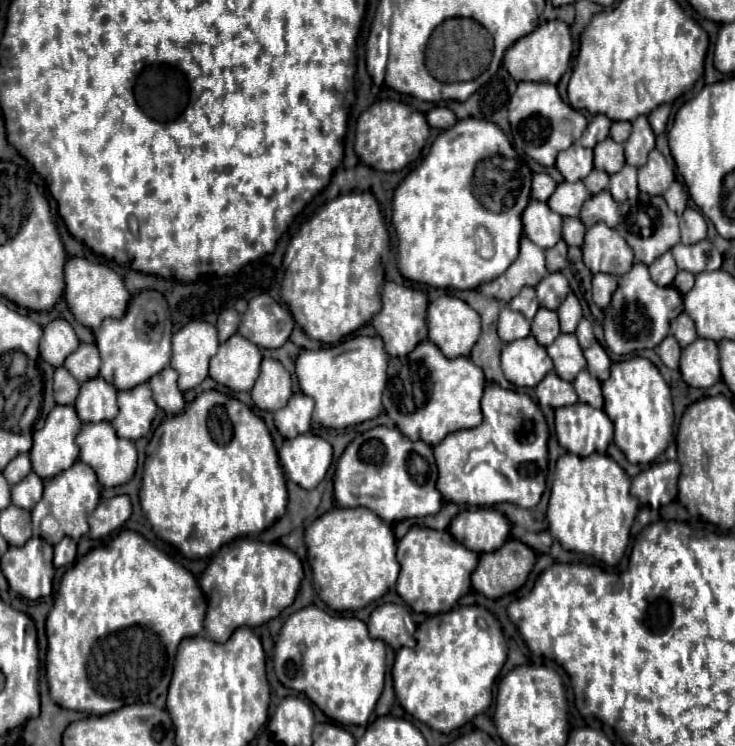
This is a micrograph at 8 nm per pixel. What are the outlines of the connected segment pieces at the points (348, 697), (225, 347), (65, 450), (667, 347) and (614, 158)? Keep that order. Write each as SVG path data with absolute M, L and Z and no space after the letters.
M311 604L291 614L281 626L273 664L283 686L307 694L335 722L367 726L383 690L385 644L371 640L359 618L333 616Z
M233 334L211 358L209 376L231 390L249 392L259 376L261 358L261 350L253 342L241 334Z
M55 406L47 416L45 426L33 434L33 448L29 452L33 472L39 474L43 480L47 480L47 478L53 478L55 474L59 474L59 470L67 470L67 466L73 466L79 458L79 446L75 442L79 430L81 430L81 420L75 414L75 408L73 406Z
M667 336L659 348L657 348L659 358L663 360L663 364L667 368L679 368L679 356L681 356L681 346L677 344L677 340L673 336Z
M605 138L595 146L595 168L603 170L607 174L615 174L623 168L625 156L623 156L623 144L613 142L611 138Z

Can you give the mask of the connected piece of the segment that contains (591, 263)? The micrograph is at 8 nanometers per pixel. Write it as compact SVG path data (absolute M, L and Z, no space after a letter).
M597 222L587 230L581 248L585 266L593 274L609 272L621 276L633 266L633 254L627 242L623 242L617 230L603 226L603 222Z

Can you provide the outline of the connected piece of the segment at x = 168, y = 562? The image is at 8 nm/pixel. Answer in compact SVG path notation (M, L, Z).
M121 530L113 540L89 550L79 562L75 562L61 580L61 586L54 595L54 605L51 614L47 616L47 680L49 680L49 692L51 698L69 710L81 710L81 712L89 712L89 714L109 714L111 710L119 710L123 706L127 706L129 702L157 702L159 696L167 694L167 686L171 680L171 670L173 670L173 660L175 660L175 652L177 646L183 638L189 636L197 636L203 630L203 618L205 618L205 610L207 610L207 600L195 580L195 576L183 568L181 564L177 564L173 558L169 558L165 552L157 550L151 542L147 542L141 534L133 532L133 530Z

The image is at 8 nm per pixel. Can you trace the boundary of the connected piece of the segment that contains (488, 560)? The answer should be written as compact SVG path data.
M509 538L499 550L481 554L475 574L471 574L473 590L487 598L501 598L521 588L533 570L537 554L523 542Z

